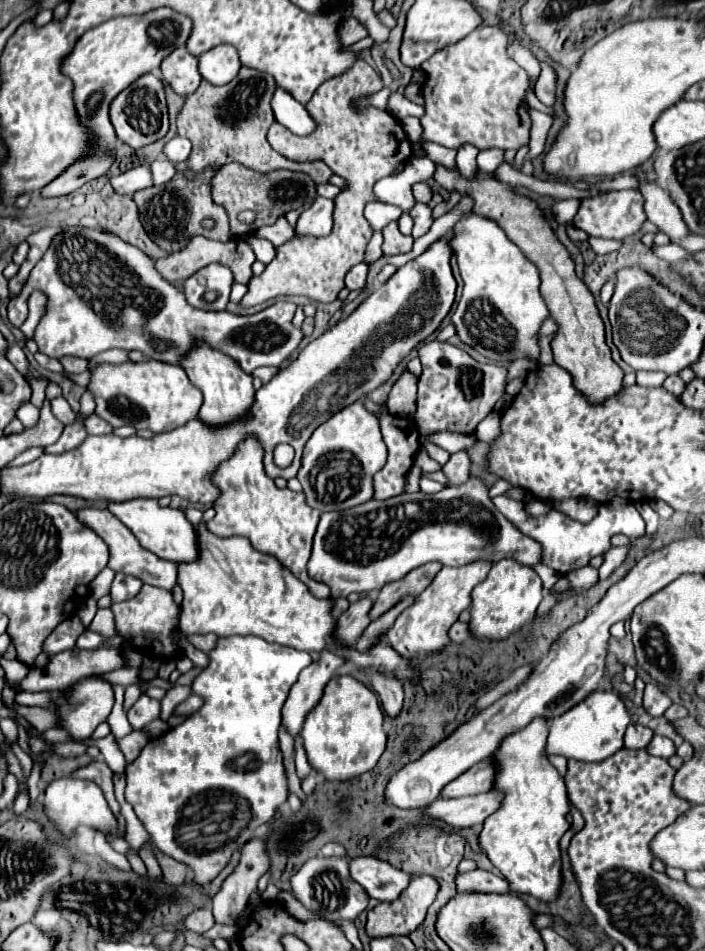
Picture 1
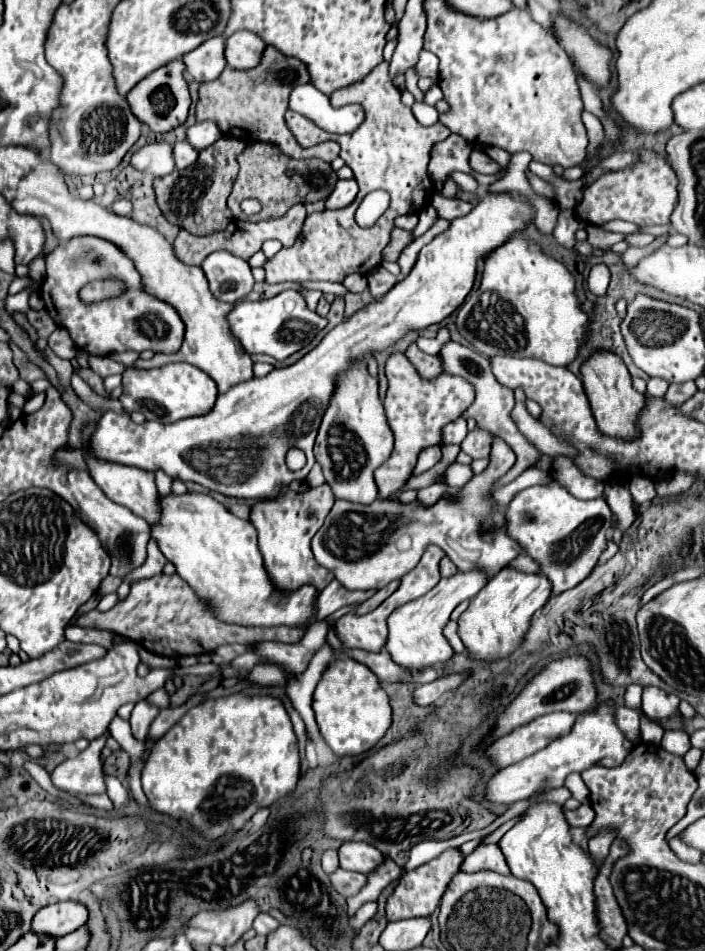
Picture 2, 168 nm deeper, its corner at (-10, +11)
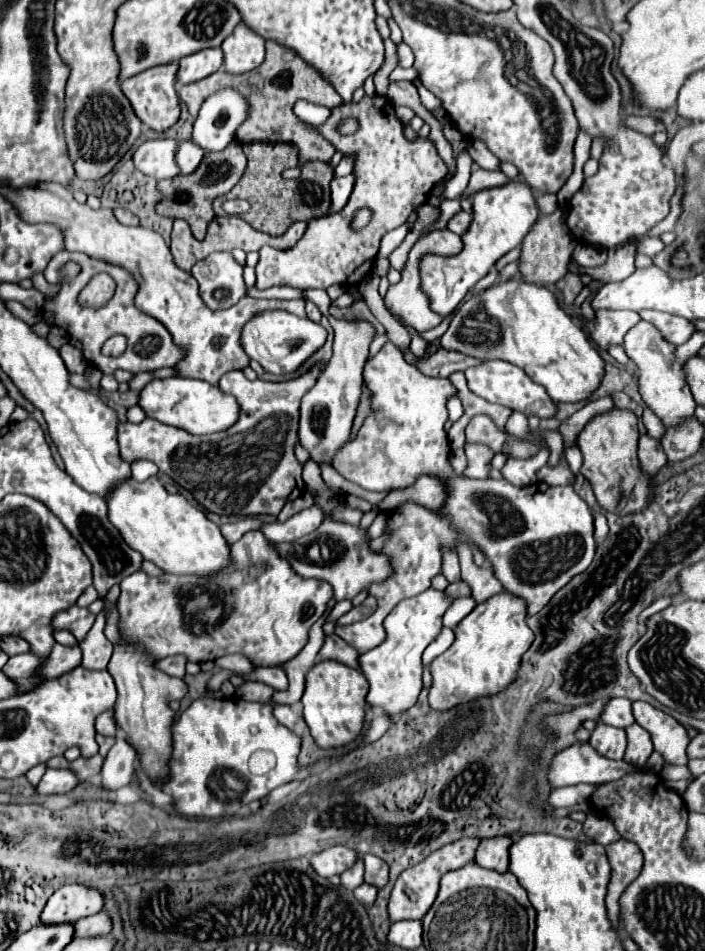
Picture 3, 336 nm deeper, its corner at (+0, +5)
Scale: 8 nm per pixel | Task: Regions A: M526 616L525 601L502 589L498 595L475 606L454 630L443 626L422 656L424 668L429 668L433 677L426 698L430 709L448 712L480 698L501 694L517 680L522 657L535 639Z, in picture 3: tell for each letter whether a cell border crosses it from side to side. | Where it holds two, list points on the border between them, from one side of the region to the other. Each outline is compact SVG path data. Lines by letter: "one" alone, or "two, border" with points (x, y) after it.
A: two, border (454, 630), (454, 638), (450, 645), (428, 667)

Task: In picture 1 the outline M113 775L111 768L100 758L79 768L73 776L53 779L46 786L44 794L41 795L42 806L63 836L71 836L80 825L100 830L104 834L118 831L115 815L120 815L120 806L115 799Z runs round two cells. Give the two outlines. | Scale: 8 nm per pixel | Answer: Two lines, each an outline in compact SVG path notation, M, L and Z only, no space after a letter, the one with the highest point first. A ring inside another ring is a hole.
M100 758L95 759L92 764L79 768L73 776L97 784L103 791L103 797L105 797L105 801L107 801L113 815L120 815L120 806L114 794L113 775L114 772L112 772L111 768Z
M72 775L53 779L46 786L41 799L46 815L52 819L51 821L58 827L58 831L63 836L71 836L80 825L100 830L104 834L118 831L115 815L109 809L107 801L103 797L103 791L90 780L80 779Z

